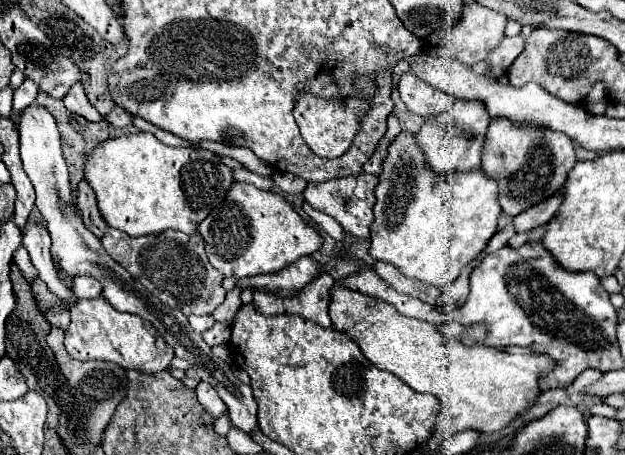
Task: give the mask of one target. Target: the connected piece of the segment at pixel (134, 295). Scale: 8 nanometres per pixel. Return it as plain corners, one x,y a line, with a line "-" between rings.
31,103
29,107
25,107
21,113
21,119
17,123
17,131
19,131
23,167
25,167
25,173
29,175
29,179
35,187
35,193
37,193
35,205
37,205
37,209
43,217
43,223
51,235
51,255
53,255
55,267
61,269
69,277
89,275
89,277
97,279
103,285
103,293
101,293
103,299
107,303
111,303
117,311
133,313
143,319
149,319
149,323
153,323
153,327
163,335
163,339
175,349
175,357
191,361
197,377
205,379
219,391
219,397
227,405
227,413
231,417
233,427
241,429
247,435
257,431
259,429
257,403
255,403
251,387
241,383
239,379
235,379
231,367
223,359
219,359
211,353
211,347
201,339
199,333
195,333
191,329
187,317
181,311
165,307
157,297
149,295
149,291
145,291
145,287
141,287
141,283
137,283
137,279
133,279
119,263
115,263
107,255
107,251
101,247
101,241
91,231
87,231
87,227
83,225
81,211
77,209
77,205
73,203
73,197
71,197
69,169
67,169
63,151
61,151
59,129
57,129
57,123
55,123
53,115
49,113
49,109
41,107
37,103

